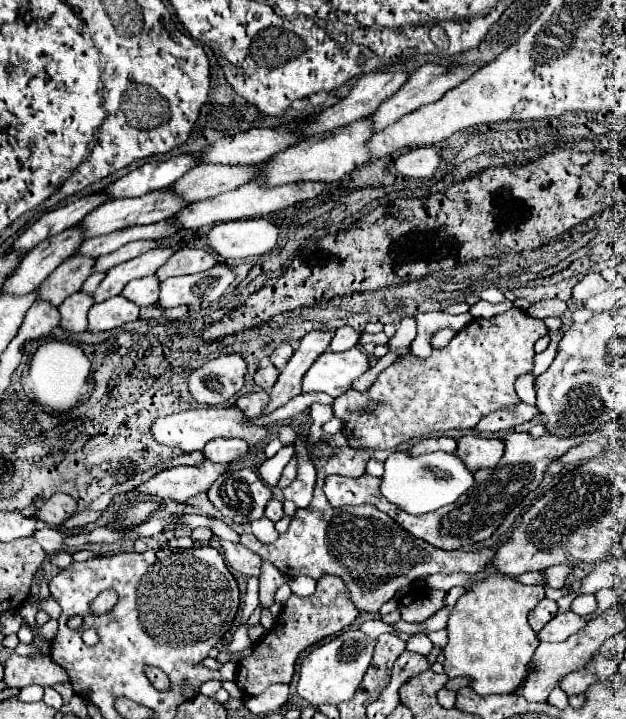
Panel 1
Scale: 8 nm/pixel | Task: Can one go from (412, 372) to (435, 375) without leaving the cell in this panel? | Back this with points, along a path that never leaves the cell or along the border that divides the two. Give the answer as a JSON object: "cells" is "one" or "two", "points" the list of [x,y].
{"cells":"one","points":[[423,371]]}

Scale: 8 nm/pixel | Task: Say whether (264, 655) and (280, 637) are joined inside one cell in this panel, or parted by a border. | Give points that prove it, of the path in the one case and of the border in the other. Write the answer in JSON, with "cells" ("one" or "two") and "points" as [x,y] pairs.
{"cells":"one","points":[[279,651]]}

